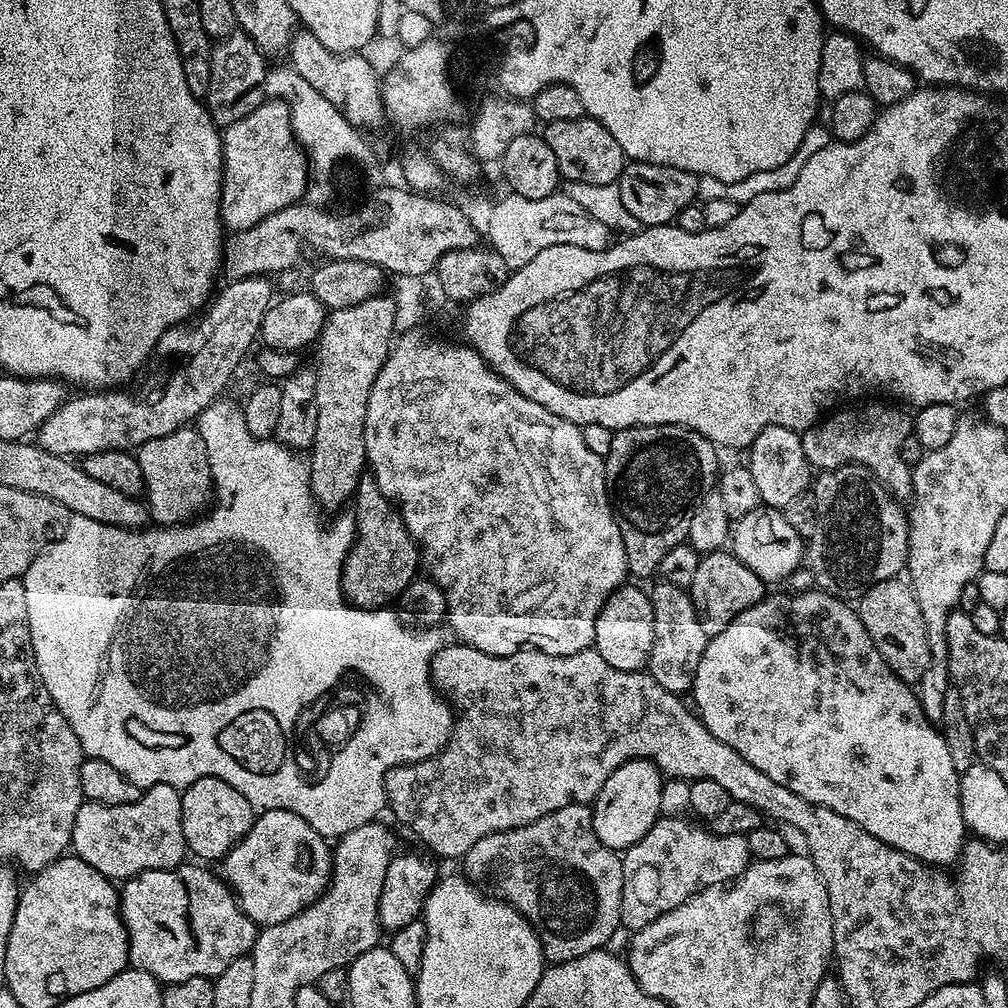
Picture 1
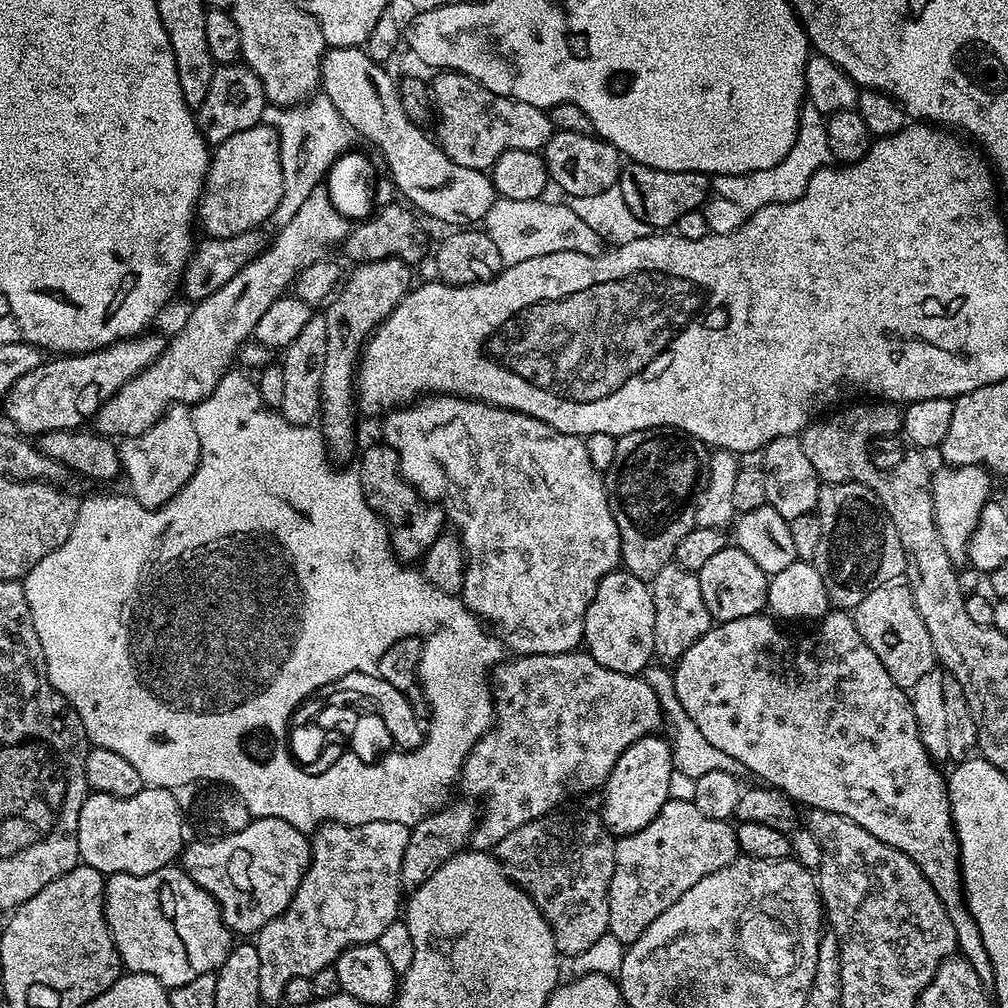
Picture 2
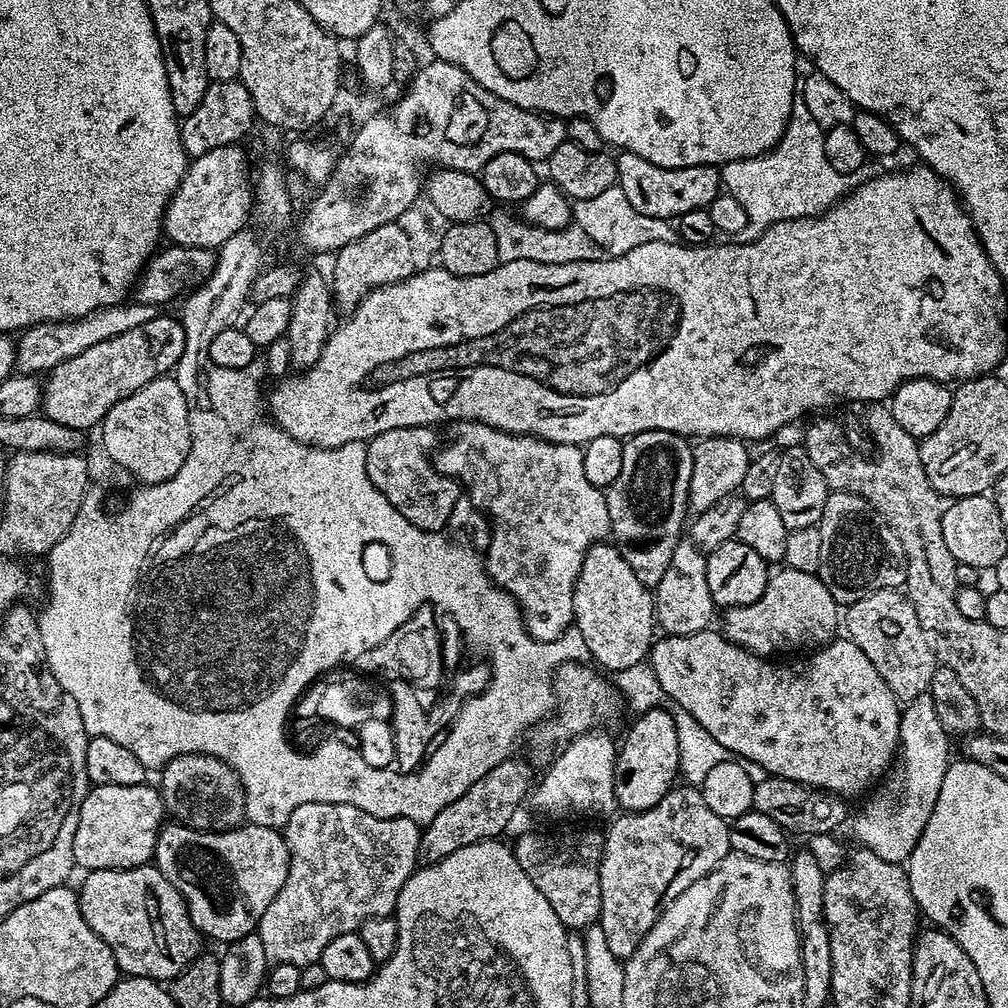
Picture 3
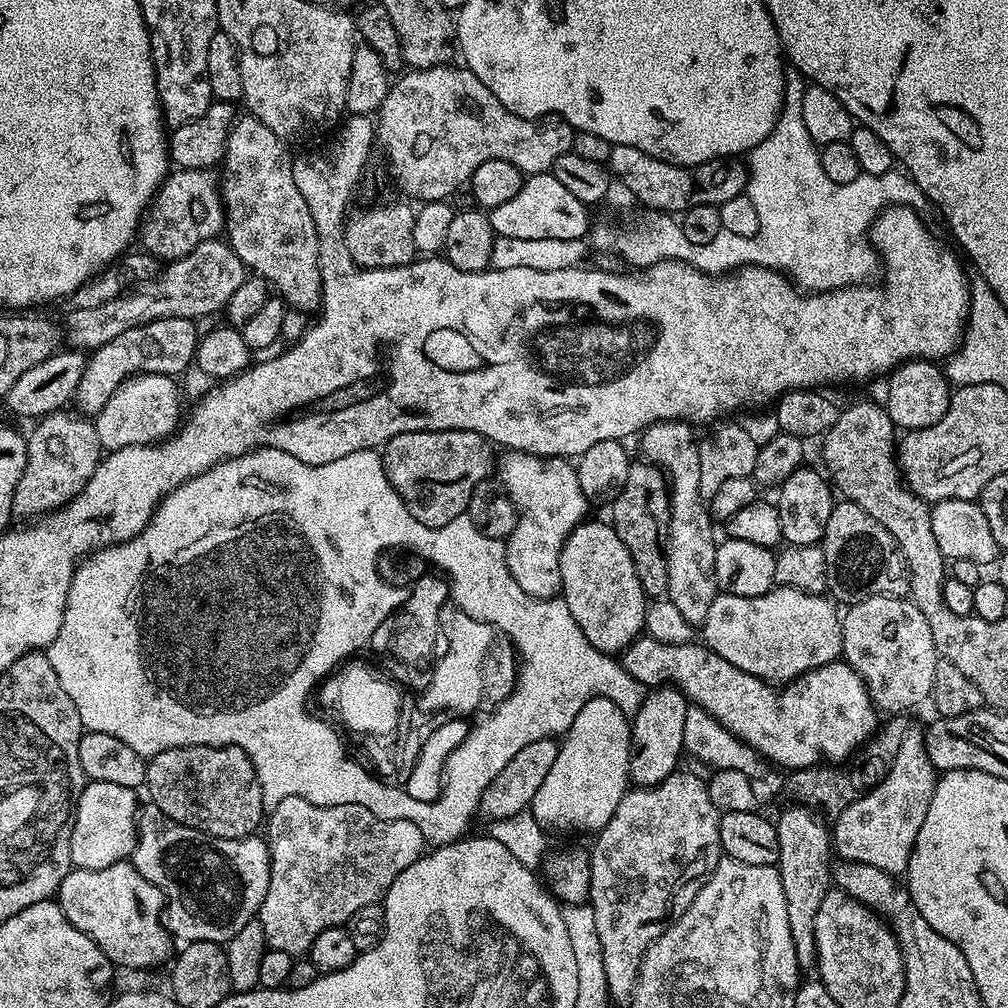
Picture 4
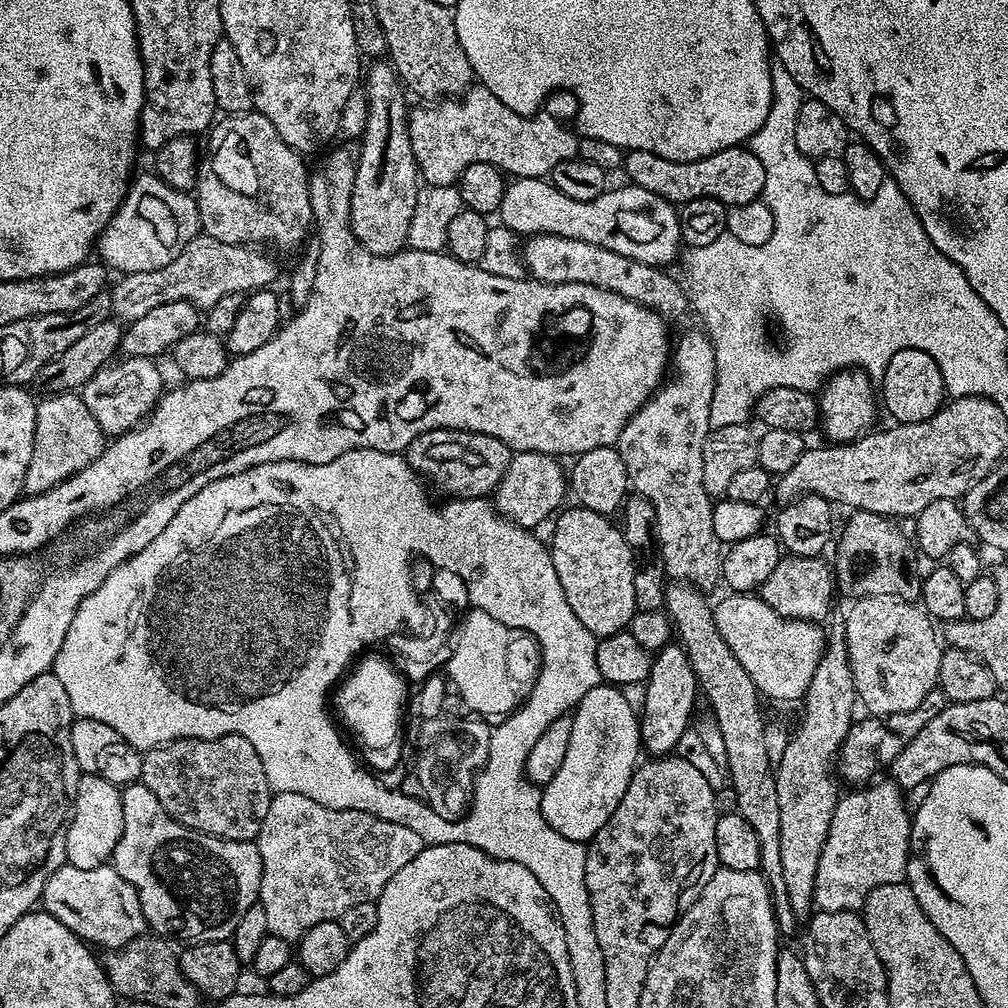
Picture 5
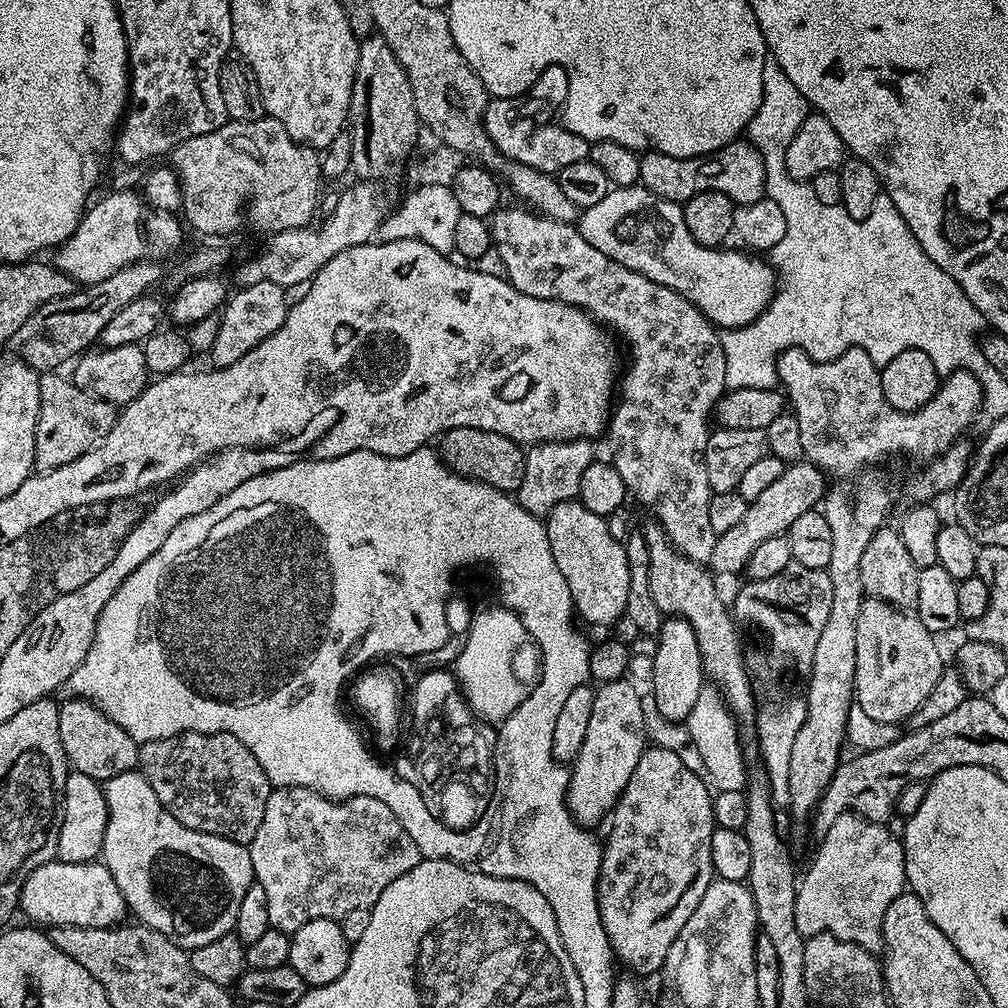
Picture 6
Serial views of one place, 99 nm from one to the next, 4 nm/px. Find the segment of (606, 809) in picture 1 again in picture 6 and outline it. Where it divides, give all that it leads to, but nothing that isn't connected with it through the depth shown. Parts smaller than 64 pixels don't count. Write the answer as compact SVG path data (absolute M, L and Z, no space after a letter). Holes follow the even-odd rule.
M673 616L660 625L656 642L652 672L650 671L650 687L656 703L655 715L660 715L664 720L687 721L690 709L698 699L698 690L702 690L706 682L702 654L698 650L698 638L694 638L690 622L686 622L681 616Z

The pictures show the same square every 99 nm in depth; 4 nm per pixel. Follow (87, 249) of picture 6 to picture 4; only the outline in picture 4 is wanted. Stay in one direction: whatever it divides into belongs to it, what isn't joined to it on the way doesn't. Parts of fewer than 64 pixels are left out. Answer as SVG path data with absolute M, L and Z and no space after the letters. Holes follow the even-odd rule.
M182 168L173 171L161 184L150 210L144 214L138 240L139 243L144 243L141 244L143 251L161 262L171 262L190 254L194 246L217 239L225 228L224 201L220 199L217 173L207 168L202 170Z

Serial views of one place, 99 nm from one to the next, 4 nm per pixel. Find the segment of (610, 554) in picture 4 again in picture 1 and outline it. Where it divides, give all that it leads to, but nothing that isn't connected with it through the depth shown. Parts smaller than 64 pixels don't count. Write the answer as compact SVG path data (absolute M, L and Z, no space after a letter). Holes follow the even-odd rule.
M632 582L625 583L602 606L598 622L594 626L596 643L594 651L614 670L642 672L647 669L650 649L654 646L654 610L652 598L647 591L635 588Z

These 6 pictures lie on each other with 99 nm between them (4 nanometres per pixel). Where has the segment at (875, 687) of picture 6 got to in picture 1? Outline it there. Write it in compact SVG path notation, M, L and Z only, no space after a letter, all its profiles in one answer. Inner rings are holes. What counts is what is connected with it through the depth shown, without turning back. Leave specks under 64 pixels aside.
M903 579L883 580L870 586L858 600L858 611L866 634L878 646L882 658L906 683L919 685L922 674L930 666L930 647L926 638L926 623L923 622L922 610L916 601L911 587Z

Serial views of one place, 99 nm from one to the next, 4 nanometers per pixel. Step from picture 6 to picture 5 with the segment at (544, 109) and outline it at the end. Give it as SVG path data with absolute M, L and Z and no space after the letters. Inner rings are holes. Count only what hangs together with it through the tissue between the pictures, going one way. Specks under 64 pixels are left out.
M473 86L459 98L445 98L435 106L413 107L408 113L408 129L410 130L410 142L414 150L416 166L420 169L420 175L425 185L434 187L446 187L455 185L466 166L474 162L486 162L493 164L501 172L512 178L521 176L547 177L563 160L577 159L580 150L580 140L575 131L563 128L552 116L536 114L523 116L510 106L498 102L490 90L483 86Z

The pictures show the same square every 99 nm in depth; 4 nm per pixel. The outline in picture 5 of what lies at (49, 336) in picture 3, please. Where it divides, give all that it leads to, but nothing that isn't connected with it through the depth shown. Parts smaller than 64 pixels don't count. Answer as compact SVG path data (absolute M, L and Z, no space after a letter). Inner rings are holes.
M203 234L195 236L170 262L170 266L162 266L162 270L146 270L145 272L129 272L111 289L112 316L121 325L133 324L142 314L150 314L150 310L158 310L158 306L166 306L170 302L190 302L198 310L207 310L218 302L218 298L226 298L226 294L251 294L272 286L276 280L276 264L267 256L267 251L246 244L227 244Z

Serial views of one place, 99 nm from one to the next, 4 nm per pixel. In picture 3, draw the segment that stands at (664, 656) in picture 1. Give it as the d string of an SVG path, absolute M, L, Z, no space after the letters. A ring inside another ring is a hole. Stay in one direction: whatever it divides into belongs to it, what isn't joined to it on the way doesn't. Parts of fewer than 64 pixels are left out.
M681 542L666 566L666 575L654 589L656 622L661 633L669 636L698 634L709 627L716 604L710 598L710 585L706 582L707 555L691 542Z

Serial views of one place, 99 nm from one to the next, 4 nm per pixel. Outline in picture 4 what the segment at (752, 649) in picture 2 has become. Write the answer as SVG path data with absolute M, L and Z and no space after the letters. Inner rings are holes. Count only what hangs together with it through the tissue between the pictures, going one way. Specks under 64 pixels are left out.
M642 634L630 647L624 649L620 661L627 673L640 684L676 688L683 696L687 696L695 707L706 710L706 714L714 717L742 743L750 745L765 760L773 765L781 764L782 767L788 768L787 770L843 765L855 757L860 747L876 733L878 727L878 709L872 703L864 679L840 658L802 673L777 688L768 681L754 674L744 673L738 666L731 665L703 642L672 645L670 642L656 641L652 636Z

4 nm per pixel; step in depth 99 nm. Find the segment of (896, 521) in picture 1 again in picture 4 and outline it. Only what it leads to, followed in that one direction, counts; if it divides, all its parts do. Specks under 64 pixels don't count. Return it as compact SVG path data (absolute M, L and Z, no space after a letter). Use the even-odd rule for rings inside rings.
M833 503L822 543L826 554L827 591L833 592L831 595L837 601L845 600L845 605L851 606L871 596L900 596L908 592L908 567L898 542L882 522L870 518L857 504Z

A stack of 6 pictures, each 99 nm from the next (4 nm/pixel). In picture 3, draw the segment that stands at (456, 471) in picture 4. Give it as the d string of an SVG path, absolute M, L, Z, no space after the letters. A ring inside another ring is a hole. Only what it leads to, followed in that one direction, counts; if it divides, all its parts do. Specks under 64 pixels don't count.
M432 426L423 428L399 428L398 430L386 430L386 434L378 434L374 439L365 443L366 450L366 474L370 474L370 482L374 482L376 489L386 498L386 502L390 502L390 506L394 506L394 510L404 513L404 517L414 526L418 526L424 532L440 532L448 528L448 519L450 518L450 510L454 510L454 502L458 502L462 498L462 486L457 480L452 480L448 476L443 476L435 466L433 457L430 455L435 453L438 448L436 444L437 429Z

